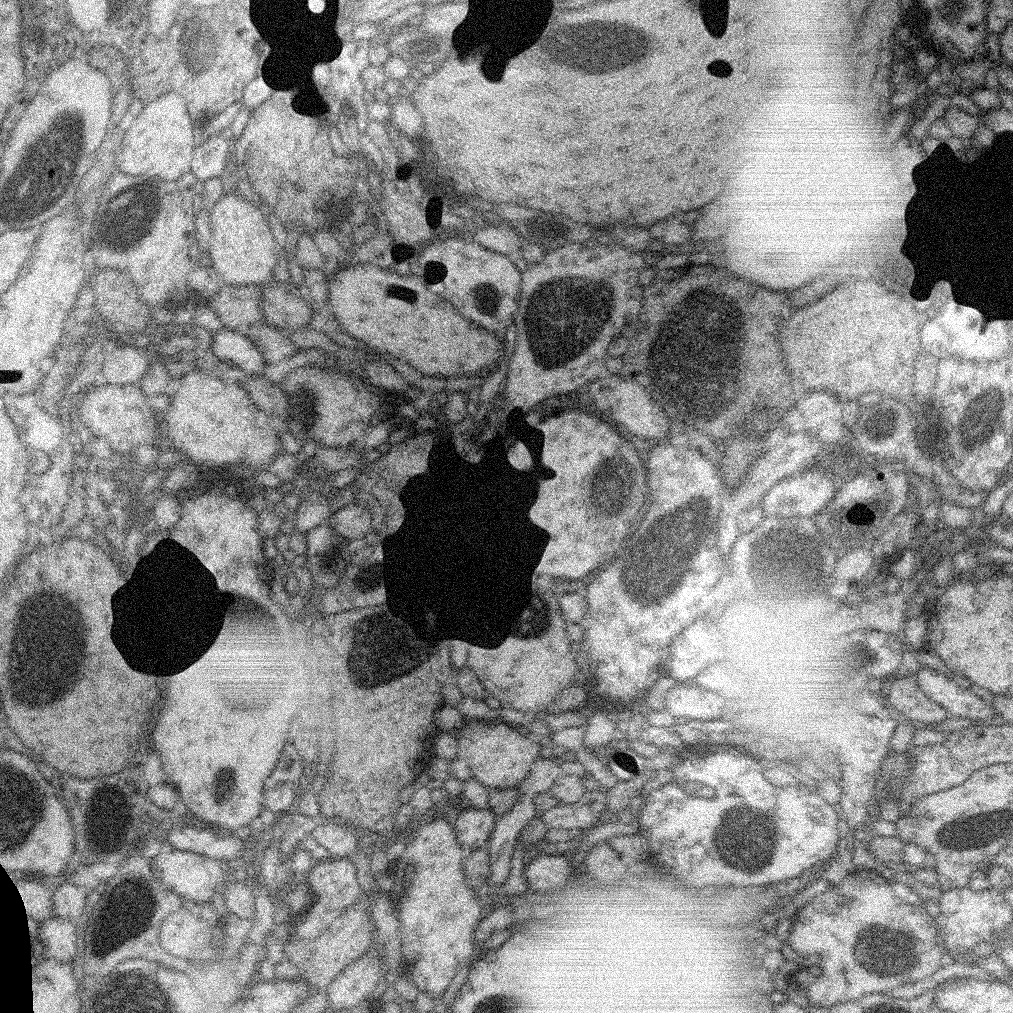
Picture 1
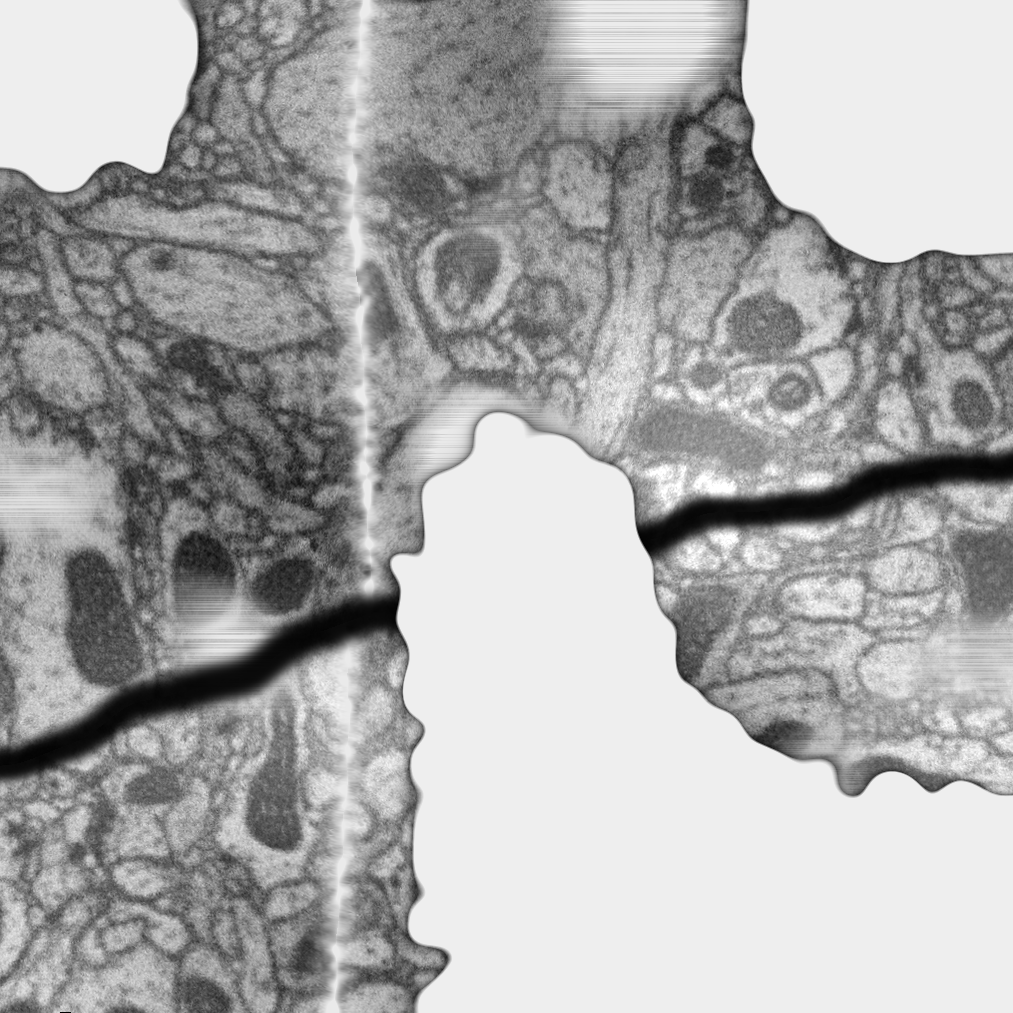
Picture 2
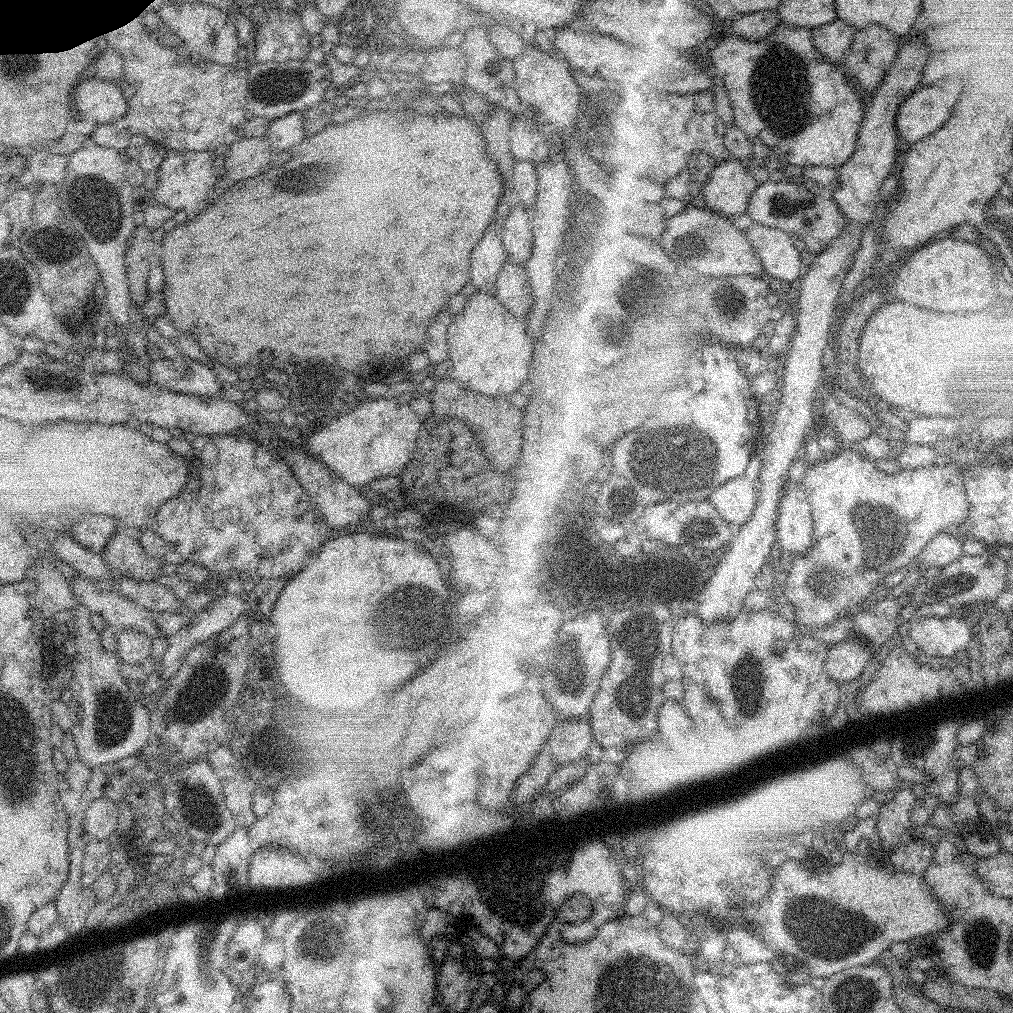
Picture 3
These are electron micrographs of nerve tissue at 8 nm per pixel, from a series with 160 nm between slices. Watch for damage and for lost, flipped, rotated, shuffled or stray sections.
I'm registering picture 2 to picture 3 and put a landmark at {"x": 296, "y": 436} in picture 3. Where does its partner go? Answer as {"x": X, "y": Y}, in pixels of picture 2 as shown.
{"x": 412, "y": 254}

